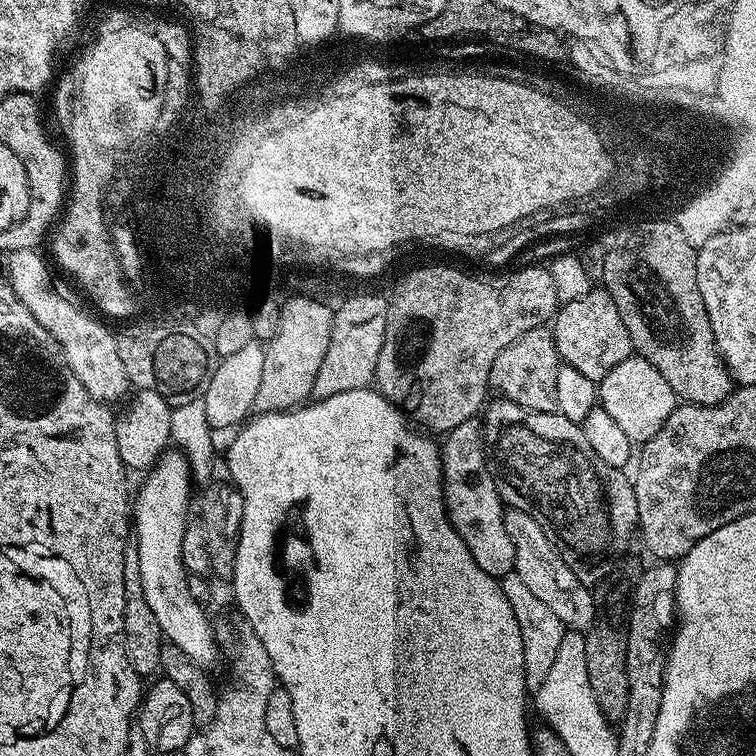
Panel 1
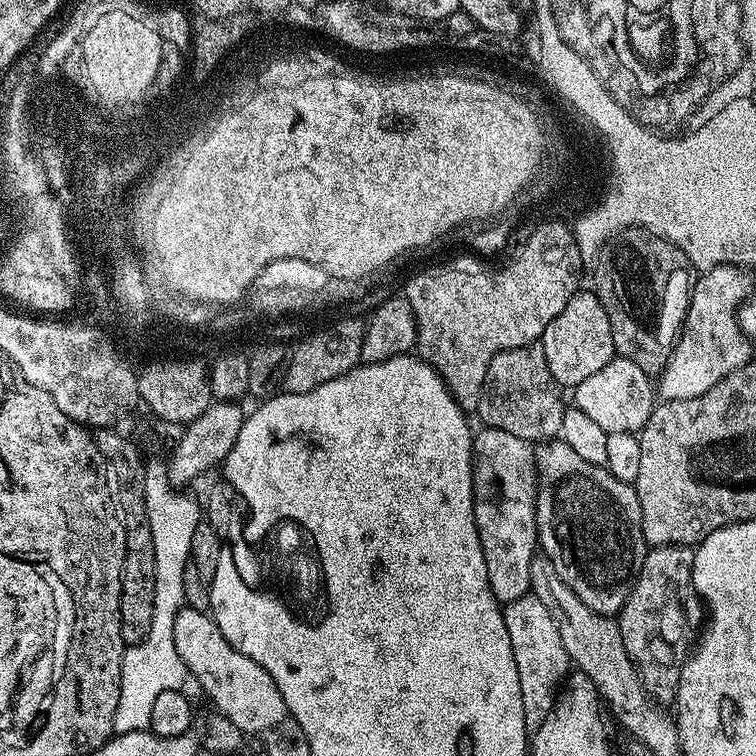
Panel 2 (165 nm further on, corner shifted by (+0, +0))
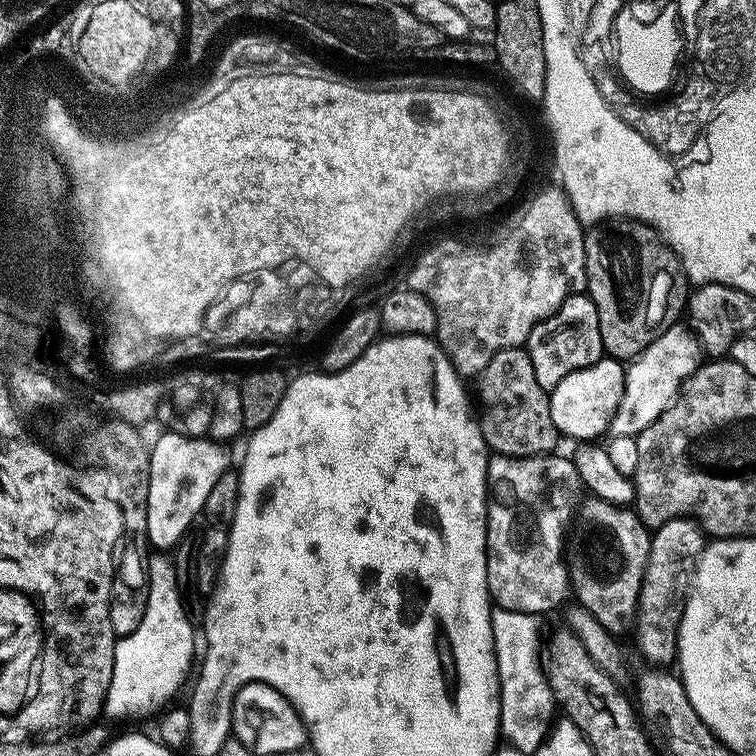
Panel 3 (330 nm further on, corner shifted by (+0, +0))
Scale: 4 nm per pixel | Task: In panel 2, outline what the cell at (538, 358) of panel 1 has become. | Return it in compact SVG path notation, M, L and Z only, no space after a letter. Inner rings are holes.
M539 343L501 350L498 354L494 354L494 358L490 358L490 366L486 370L486 382L482 386L482 398L478 402L475 415L480 416L479 423L485 428L506 430L507 433L514 434L514 438L522 438L529 442L547 442L560 435L566 409L565 402L560 401L560 395L562 389L554 382L550 366L546 366L546 354Z

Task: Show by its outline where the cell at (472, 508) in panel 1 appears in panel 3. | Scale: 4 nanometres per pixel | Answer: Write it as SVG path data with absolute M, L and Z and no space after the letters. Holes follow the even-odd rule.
M557 454L497 456L488 461L488 529L486 530L486 578L488 594L497 608L519 612L552 612L570 596L570 564L564 561L564 531L576 516L580 495L586 489L575 459Z

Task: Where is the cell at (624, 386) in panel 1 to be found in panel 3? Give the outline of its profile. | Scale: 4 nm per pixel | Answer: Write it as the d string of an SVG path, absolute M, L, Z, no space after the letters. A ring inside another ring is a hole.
M605 358L594 362L594 366L586 366L582 370L574 370L574 374L566 374L558 386L550 389L550 418L554 422L557 433L561 437L569 436L580 442L596 442L603 432L607 433L612 425L612 418L620 405L624 389L625 365L619 360Z

